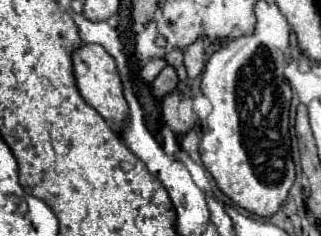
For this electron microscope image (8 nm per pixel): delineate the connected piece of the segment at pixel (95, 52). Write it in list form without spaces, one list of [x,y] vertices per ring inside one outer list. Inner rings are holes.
[[[80,44],[72,52],[72,64],[74,64],[74,78],[76,86],[82,94],[82,98],[108,122],[112,124],[124,124],[126,122],[126,100],[120,86],[120,76],[116,72],[114,58],[98,44]]]

